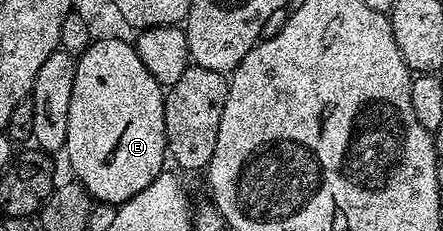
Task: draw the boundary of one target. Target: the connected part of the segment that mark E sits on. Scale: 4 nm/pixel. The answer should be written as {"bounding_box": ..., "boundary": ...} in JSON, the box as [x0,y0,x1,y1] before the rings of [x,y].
{"bounding_box":[65,38,168,204],"boundary":[[[103,38],[92,41],[91,47],[81,55],[78,55],[75,63],[75,75],[73,76],[73,96],[69,100],[69,132],[67,133],[67,144],[65,147],[65,155],[71,161],[71,170],[78,183],[84,187],[99,204],[122,204],[128,202],[133,196],[137,196],[137,192],[141,192],[141,188],[145,188],[159,174],[164,173],[165,166],[163,161],[168,161],[167,152],[167,133],[165,132],[165,90],[160,86],[149,72],[149,68],[145,68],[145,64],[141,64],[141,56],[137,56],[134,45],[130,41],[122,42],[119,38]]]}

